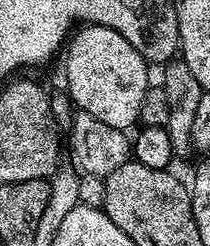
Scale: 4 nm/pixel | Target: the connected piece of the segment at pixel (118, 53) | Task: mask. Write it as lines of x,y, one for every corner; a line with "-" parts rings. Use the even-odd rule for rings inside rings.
95,23
79,26
69,36
64,53
65,49
65,90
71,104
79,111
92,113
96,121
105,121
121,131
130,129
130,126
133,128
139,122
138,114
146,96
146,88
152,83
146,72
146,56
138,52
131,43
124,41
124,37
120,37
116,29
108,29

